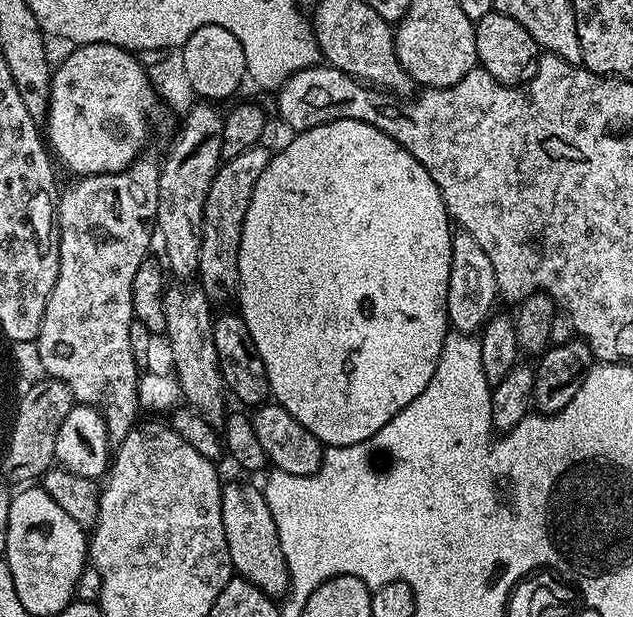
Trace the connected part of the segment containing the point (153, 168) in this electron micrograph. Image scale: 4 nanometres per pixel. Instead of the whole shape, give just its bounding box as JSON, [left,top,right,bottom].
[35,157,160,445]

